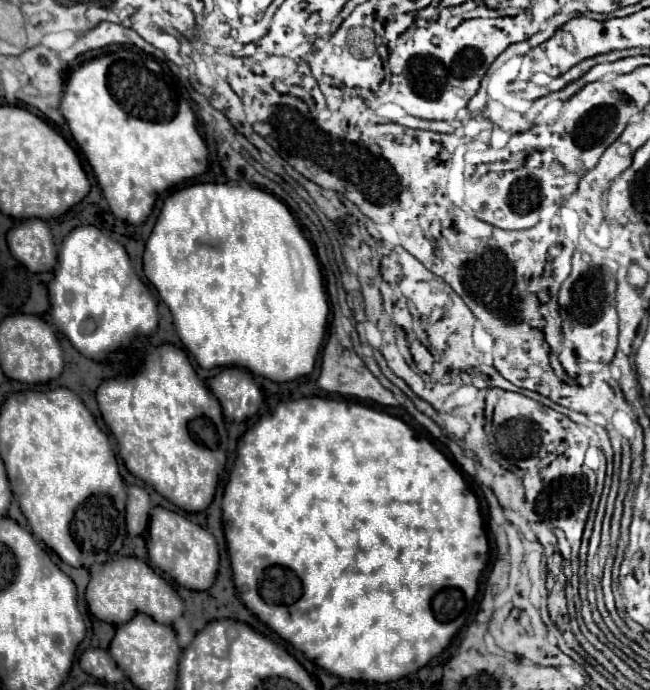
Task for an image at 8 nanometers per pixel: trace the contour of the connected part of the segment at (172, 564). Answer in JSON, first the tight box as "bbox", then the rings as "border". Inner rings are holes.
{"bbox":[148,507,218,591],"border":[[[154,507],[150,513],[148,527],[148,557],[150,563],[170,575],[178,585],[194,591],[206,591],[212,587],[216,571],[218,571],[218,547],[214,535],[202,529],[200,525],[188,521],[176,511],[168,511],[164,507]]]}

